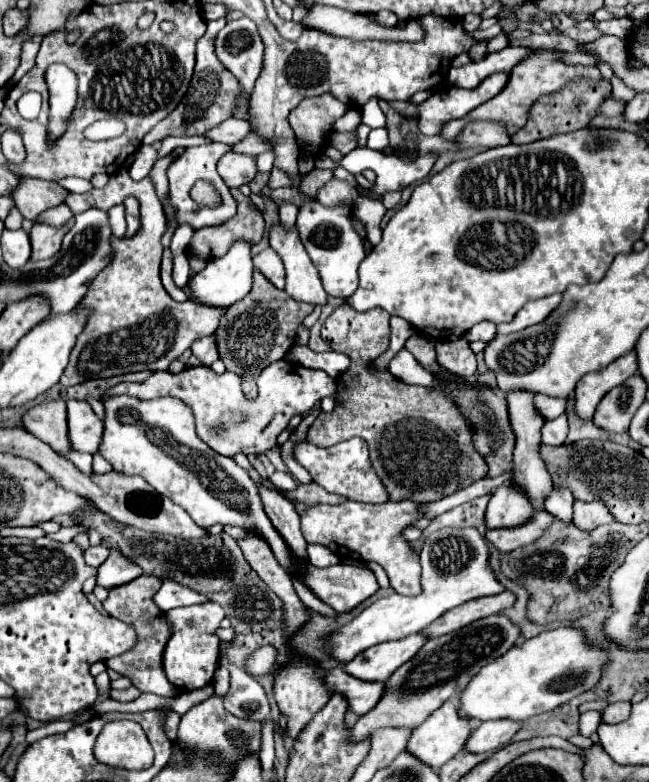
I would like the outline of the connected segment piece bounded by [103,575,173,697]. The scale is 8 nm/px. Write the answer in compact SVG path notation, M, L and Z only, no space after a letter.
M141 575L137 579L133 579L131 583L113 587L109 591L107 601L103 601L105 611L127 623L133 625L137 631L137 643L131 651L125 651L123 655L119 655L119 661L105 661L105 665L117 673L121 673L123 677L129 677L133 681L133 685L143 691L143 693L157 693L157 695L165 695L171 697L173 695L173 685L167 681L165 673L163 673L163 665L161 665L161 653L163 647L169 639L169 629L167 629L167 621L165 621L165 613L153 603L153 595L159 591L161 581L151 577L151 575Z

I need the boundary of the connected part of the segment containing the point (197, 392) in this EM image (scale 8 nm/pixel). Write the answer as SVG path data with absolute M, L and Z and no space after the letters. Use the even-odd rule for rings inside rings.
M275 361L269 367L265 367L257 379L257 387L259 387L259 395L255 399L247 399L243 395L241 389L241 379L235 373L225 371L223 375L215 375L209 367L189 367L181 373L167 373L167 371L155 371L147 381L143 383L117 383L109 389L105 389L101 401L105 401L111 395L131 395L137 399L150 400L155 397L173 396L181 399L183 403L187 403L195 415L195 431L199 435L199 439L203 439L203 443L207 443L215 453L225 455L225 457L235 457L237 453L245 453L245 455L261 455L265 451L269 451L271 447L275 447L275 439L277 435L287 427L287 423L291 421L291 417L295 415L305 415L309 413L317 401L331 397L339 403L339 391L337 391L337 383L321 369L307 369L301 367L299 363L289 363L289 361Z

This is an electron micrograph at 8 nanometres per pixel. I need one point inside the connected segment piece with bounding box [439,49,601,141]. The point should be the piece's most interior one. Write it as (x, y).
(541, 73)

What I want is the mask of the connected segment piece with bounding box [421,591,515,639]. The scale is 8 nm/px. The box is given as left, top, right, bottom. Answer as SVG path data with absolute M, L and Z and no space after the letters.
M503 591L491 597L479 597L479 599L473 599L471 603L463 603L463 607L455 607L455 611L447 611L447 615L441 615L439 619L435 619L435 623L431 623L431 627L425 627L421 633L427 635L429 639L445 633L453 633L477 619L483 619L507 609L513 603L515 603L515 593L511 591Z

